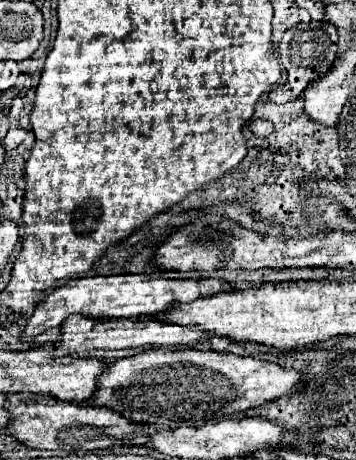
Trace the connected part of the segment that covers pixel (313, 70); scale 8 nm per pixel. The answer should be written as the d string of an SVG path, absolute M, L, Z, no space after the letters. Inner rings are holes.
M310 21L310 23L298 23L292 29L288 29L282 39L278 41L278 51L280 51L280 61L284 69L288 71L286 83L276 87L270 93L270 99L276 103L286 103L292 99L298 99L298 95L306 89L306 85L316 77L322 75L330 69L334 63L336 51L338 51L338 31L332 23L328 21Z

